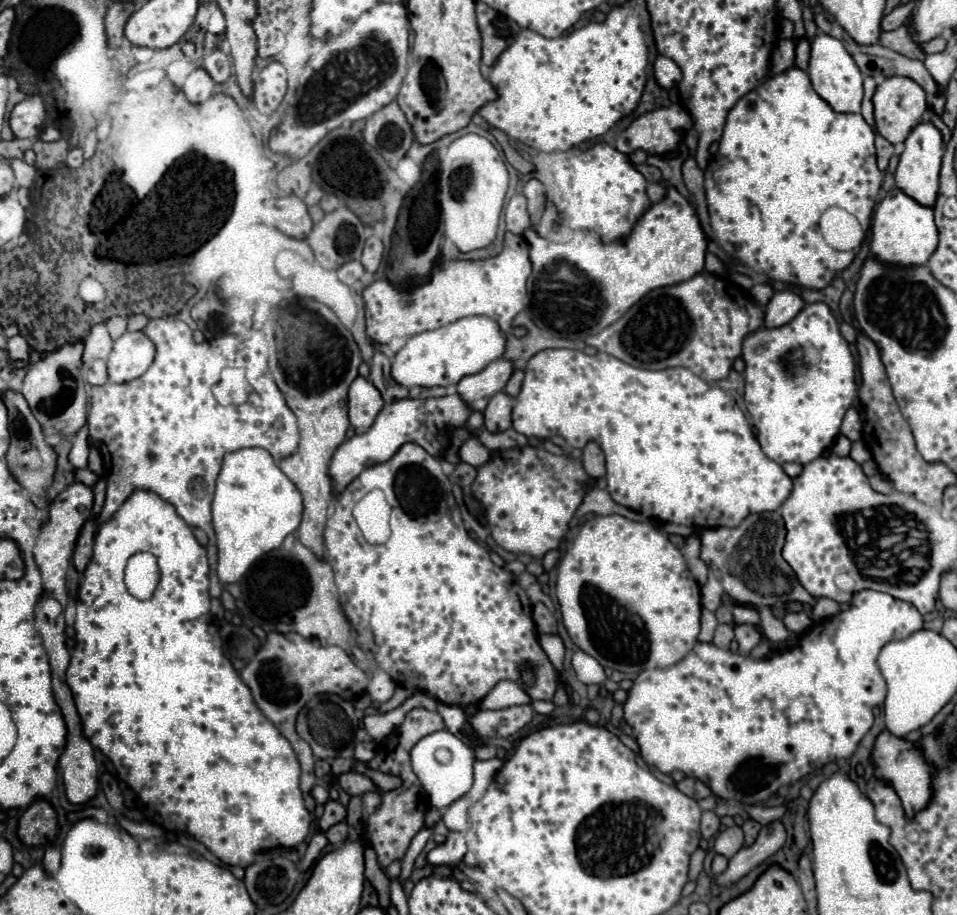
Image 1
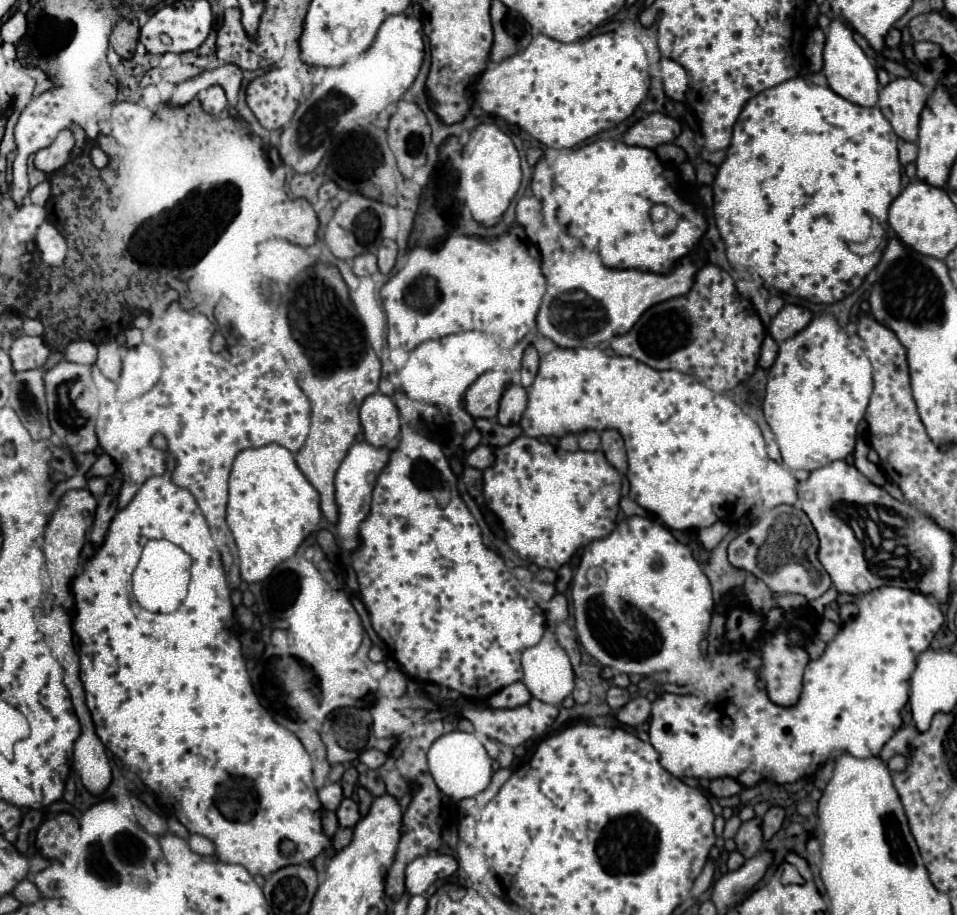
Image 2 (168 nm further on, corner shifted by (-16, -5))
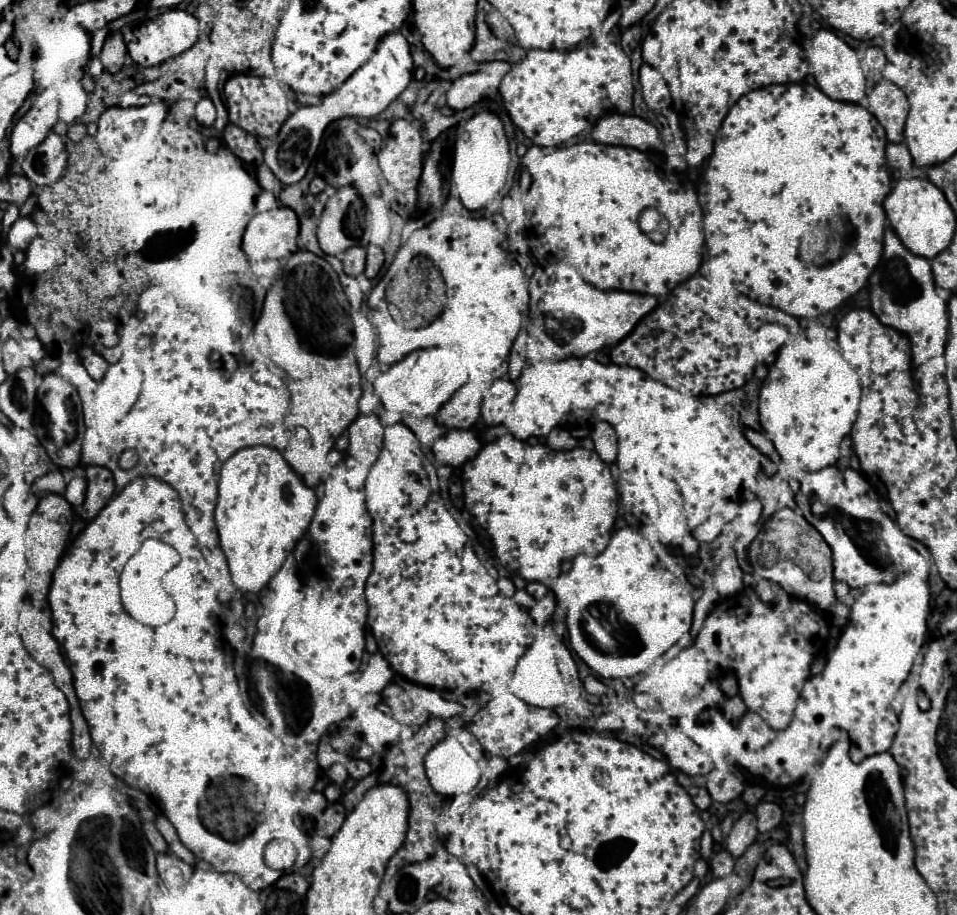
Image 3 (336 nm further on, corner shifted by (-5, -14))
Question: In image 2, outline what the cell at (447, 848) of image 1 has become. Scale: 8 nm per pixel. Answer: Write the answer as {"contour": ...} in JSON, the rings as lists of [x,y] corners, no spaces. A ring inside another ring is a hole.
{"contour":[[[448,854],[420,856],[406,866],[406,892],[410,896],[426,894],[428,886],[440,878],[448,878],[458,870],[458,862]]]}

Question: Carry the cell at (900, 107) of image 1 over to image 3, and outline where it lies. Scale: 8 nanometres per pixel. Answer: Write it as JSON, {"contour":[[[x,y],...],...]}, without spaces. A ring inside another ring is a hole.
{"contour":[[[881,81],[869,95],[867,95],[869,113],[885,127],[887,139],[899,143],[905,139],[903,129],[909,115],[907,95],[901,87],[891,81]]]}

